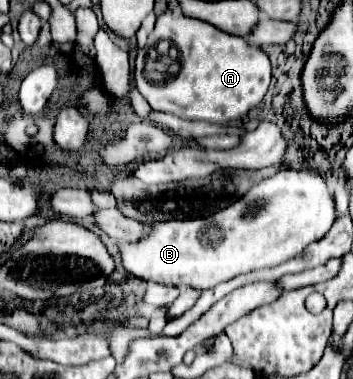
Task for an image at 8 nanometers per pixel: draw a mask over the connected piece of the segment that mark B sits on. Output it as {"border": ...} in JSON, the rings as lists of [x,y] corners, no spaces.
{"border":[[[285,169],[265,177],[245,197],[213,215],[155,223],[139,243],[121,243],[121,259],[123,267],[135,277],[209,289],[231,277],[275,267],[295,257],[309,243],[321,239],[333,221],[335,201],[325,177],[313,169]]]}

